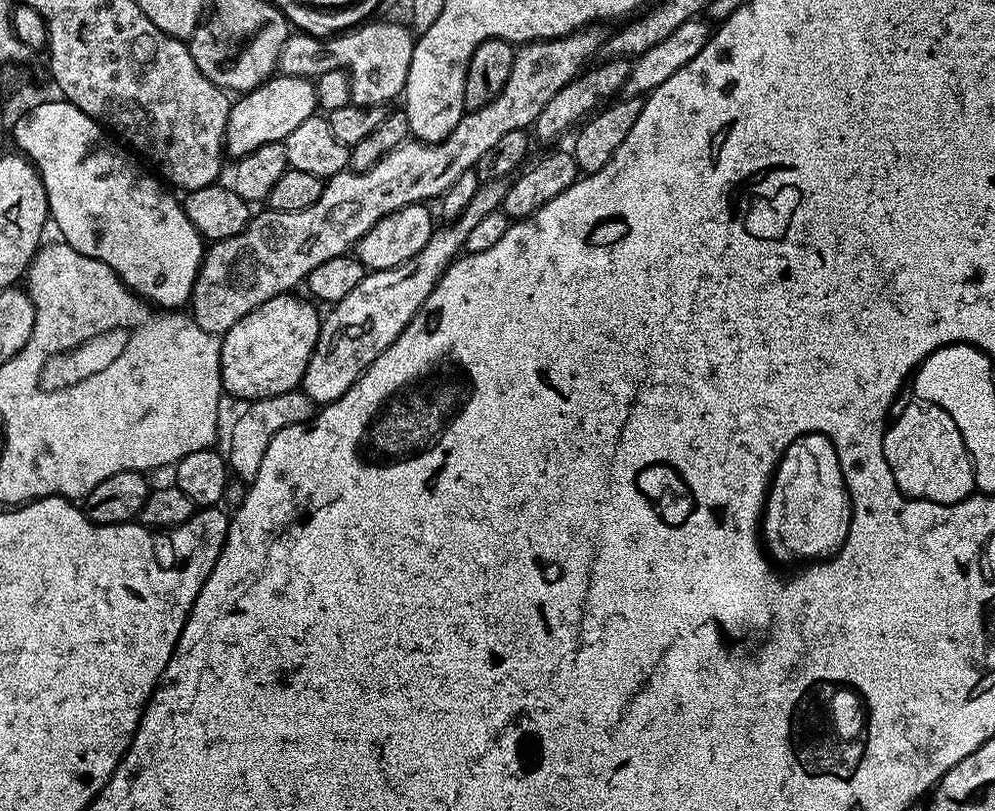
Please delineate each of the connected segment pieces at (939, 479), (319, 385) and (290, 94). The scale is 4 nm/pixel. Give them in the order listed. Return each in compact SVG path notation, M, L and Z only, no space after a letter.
M909 399L909 404L884 430L884 463L900 491L930 504L957 504L973 495L976 483L972 459L954 426L954 418L925 400Z
M507 179L483 181L460 217L445 223L445 228L437 227L430 242L426 242L426 246L422 246L414 258L390 270L368 272L362 282L358 282L358 286L346 294L346 298L327 309L328 316L326 312L320 321L318 342L310 354L302 385L302 390L311 398L313 405L323 406L342 398L342 394L346 394L346 390L358 382L374 358L378 358L378 354L382 354L382 350L390 347L398 334L406 330L422 302L430 298L440 275L461 255L466 238L470 238L474 226L478 226L486 214L497 211L503 205L508 186Z
M273 75L265 84L259 84L254 90L243 93L231 101L228 110L228 121L224 130L224 148L239 158L266 146L282 142L306 118L317 115L316 86L311 79L302 76Z

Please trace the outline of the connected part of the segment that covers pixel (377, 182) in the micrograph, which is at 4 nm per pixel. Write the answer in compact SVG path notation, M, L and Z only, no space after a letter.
M600 26L578 28L575 32L553 40L532 40L528 44L519 45L516 48L510 78L506 78L506 86L502 86L498 98L494 98L494 102L482 106L477 112L465 111L464 117L461 120L459 117L453 123L450 134L442 142L424 144L421 140L409 138L394 150L390 150L390 154L383 156L374 166L370 166L370 170L345 170L327 177L322 198L318 198L314 206L306 206L306 210L293 212L257 211L246 230L242 230L242 234L234 234L234 238L209 243L192 291L190 315L193 322L202 326L202 330L223 337L224 333L230 330L230 326L234 326L234 322L246 318L246 314L262 306L262 302L270 302L270 298L291 293L299 284L301 287L307 281L310 270L314 270L314 266L322 266L322 262L330 262L330 258L351 253L356 243L382 218L397 212L399 208L432 202L443 196L447 188L454 186L454 182L458 182L458 178L462 178L466 170L475 168L478 158L482 158L482 154L491 150L505 134L510 134L510 130L528 130L535 125L546 102L550 102L550 98L554 98L554 94L558 94L562 86L569 84L599 53L606 39L606 32L602 29Z

